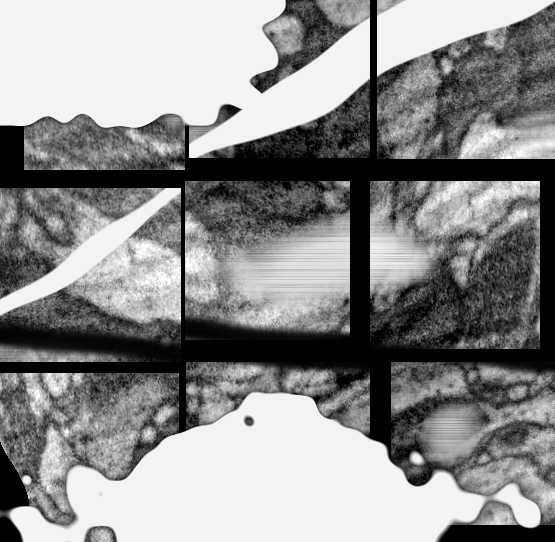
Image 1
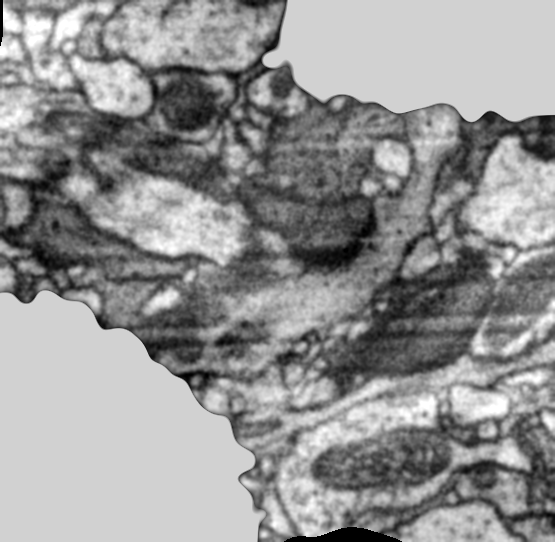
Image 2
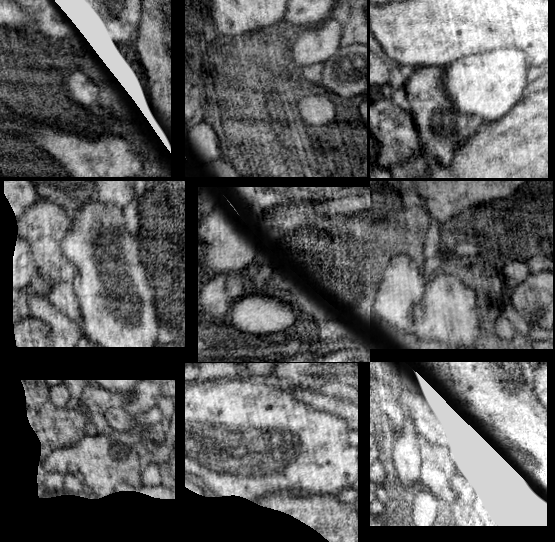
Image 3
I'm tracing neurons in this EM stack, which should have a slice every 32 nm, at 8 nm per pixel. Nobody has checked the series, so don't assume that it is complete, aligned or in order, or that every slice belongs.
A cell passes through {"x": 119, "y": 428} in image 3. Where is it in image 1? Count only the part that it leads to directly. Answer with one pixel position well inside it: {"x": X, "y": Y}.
{"x": 518, "y": 392}

